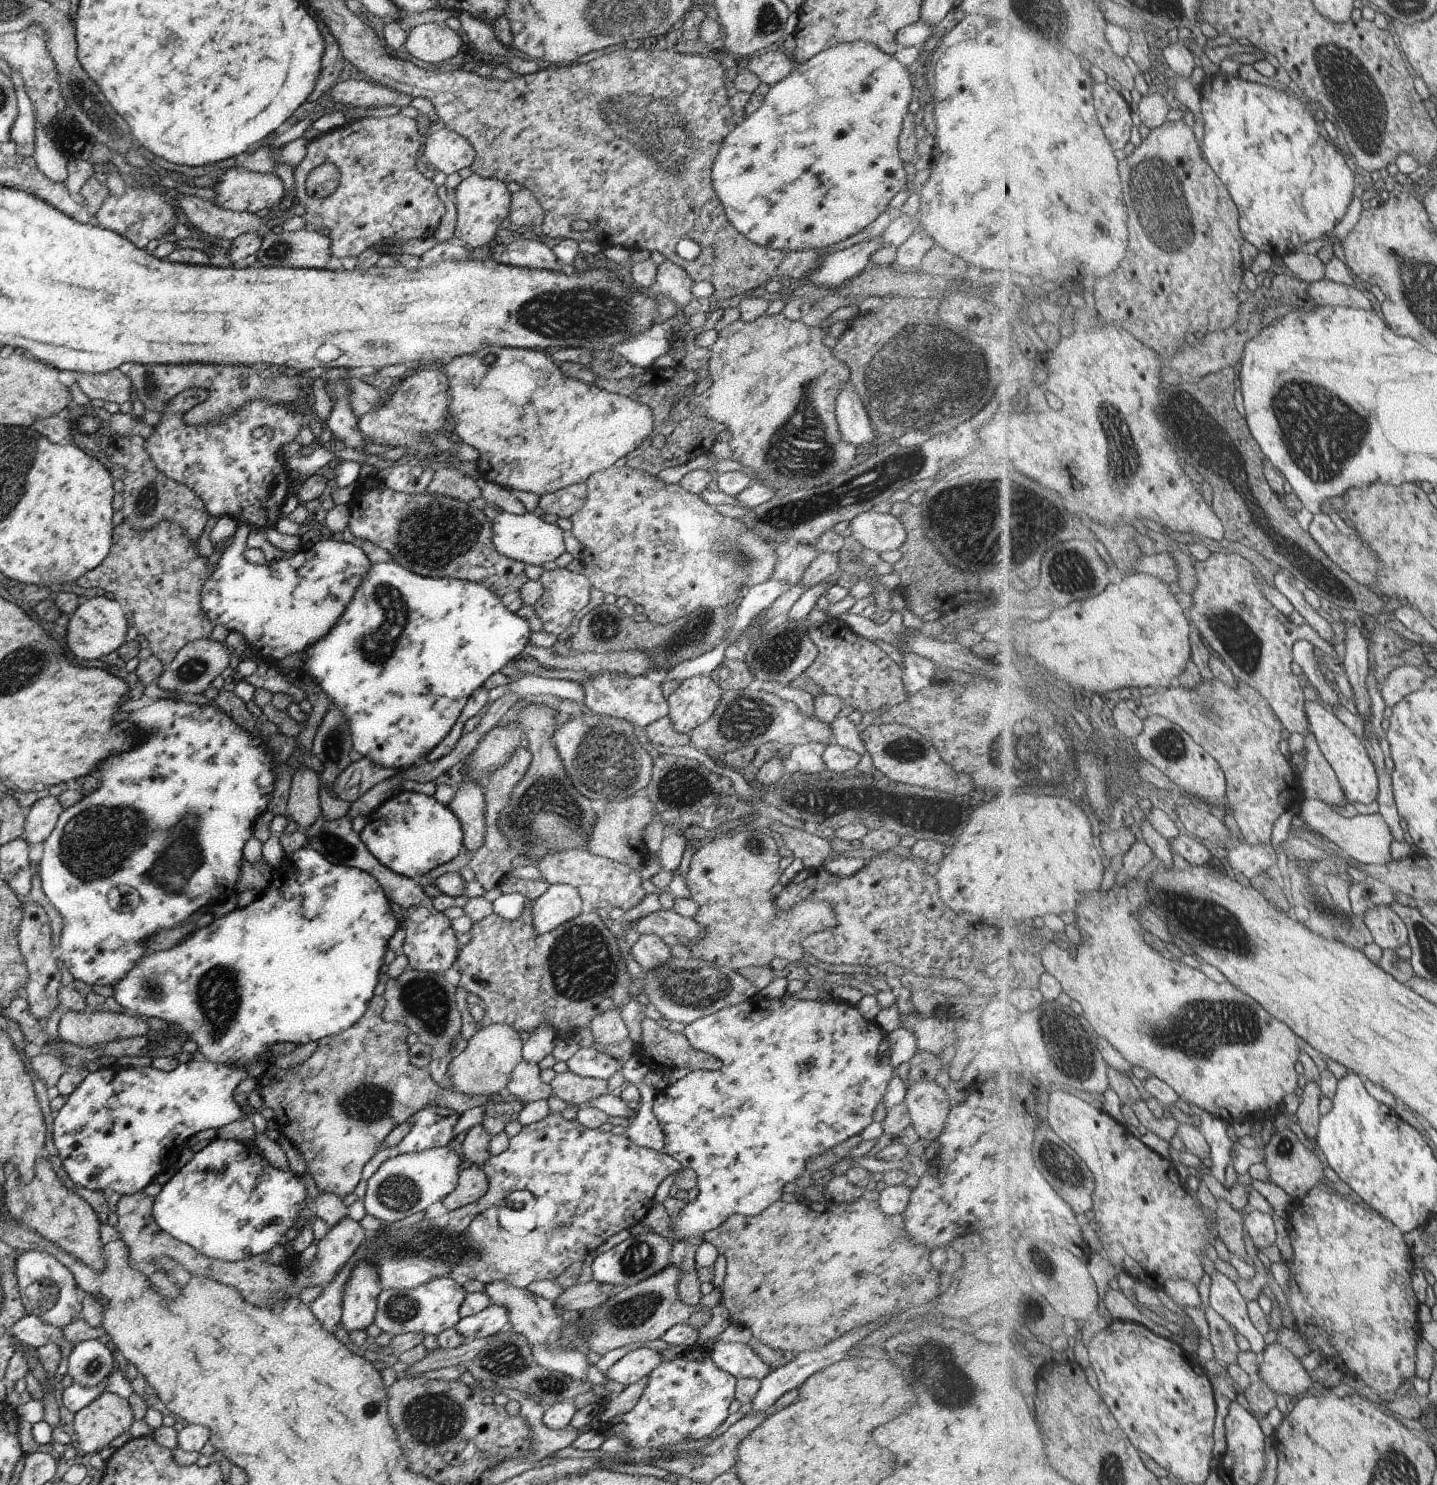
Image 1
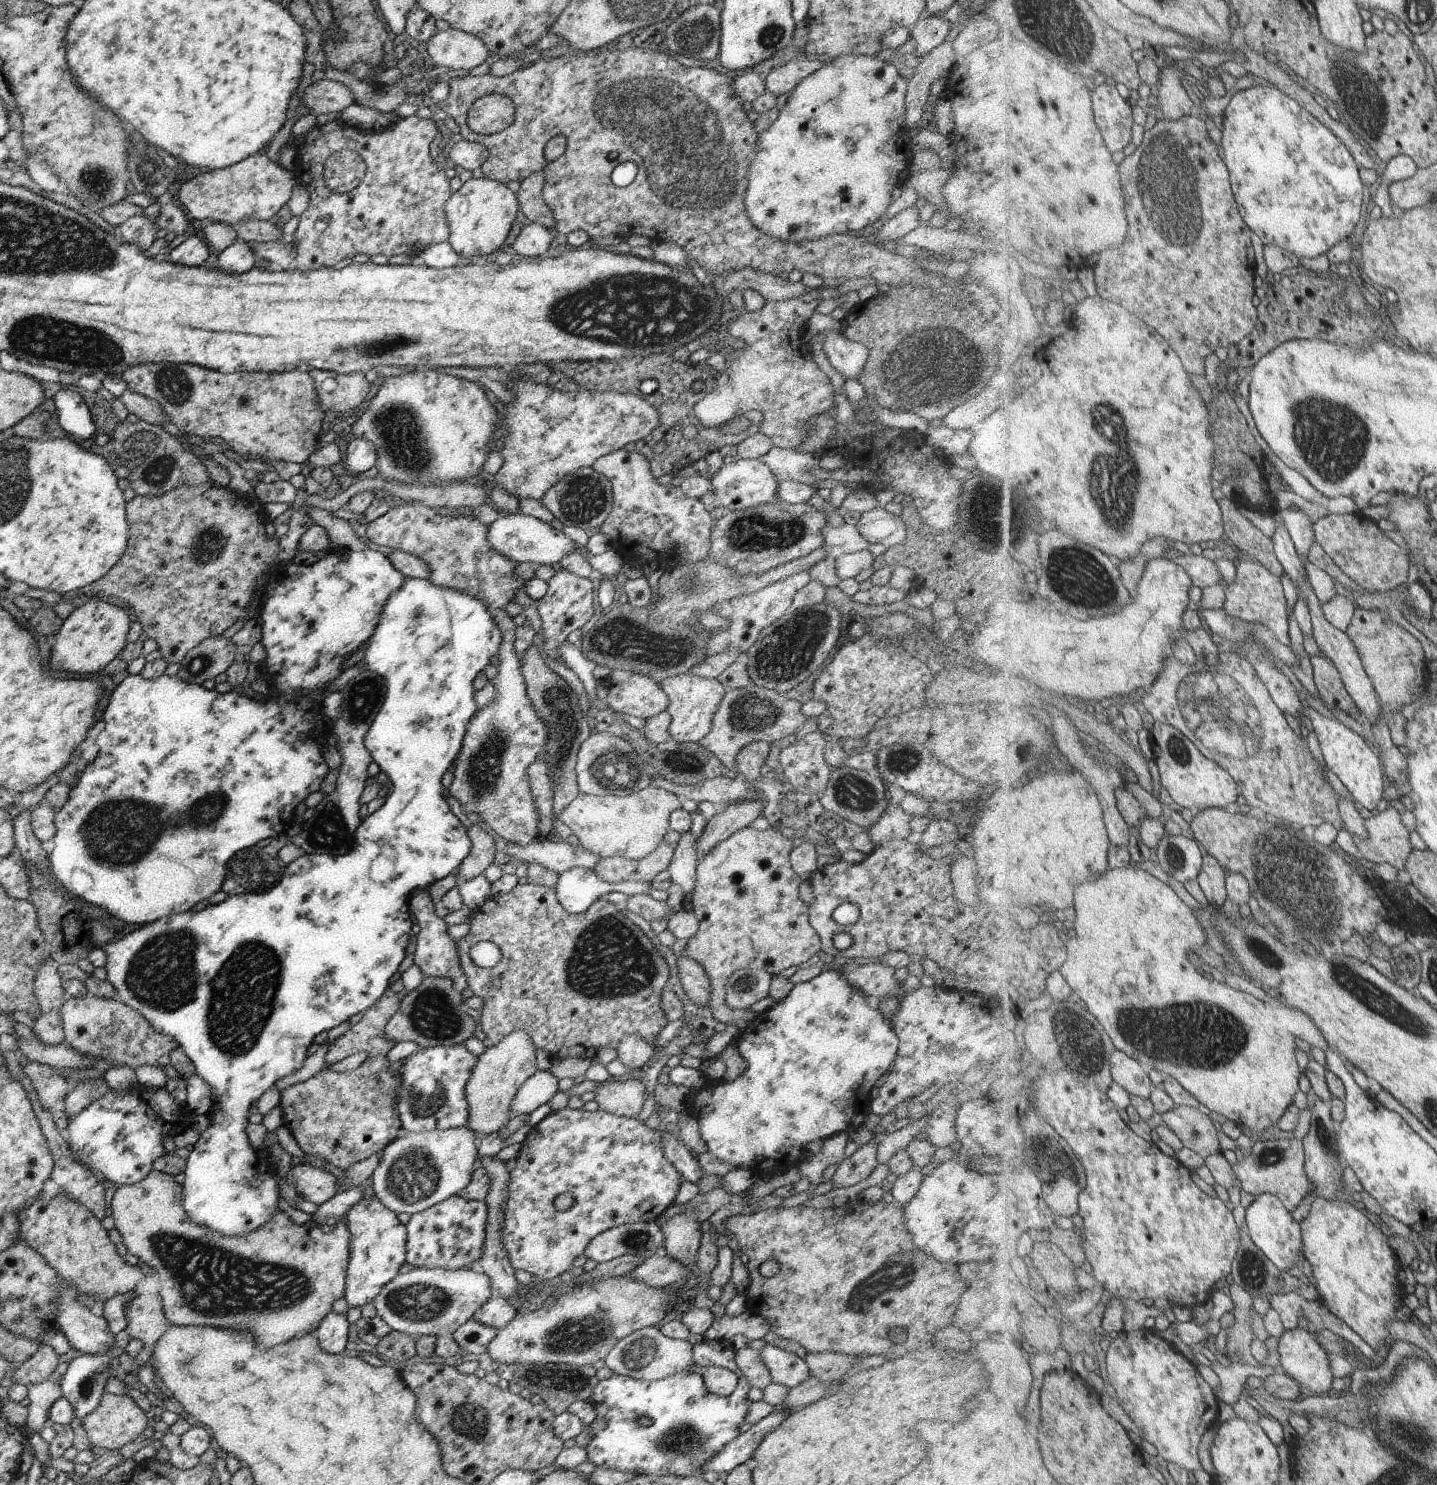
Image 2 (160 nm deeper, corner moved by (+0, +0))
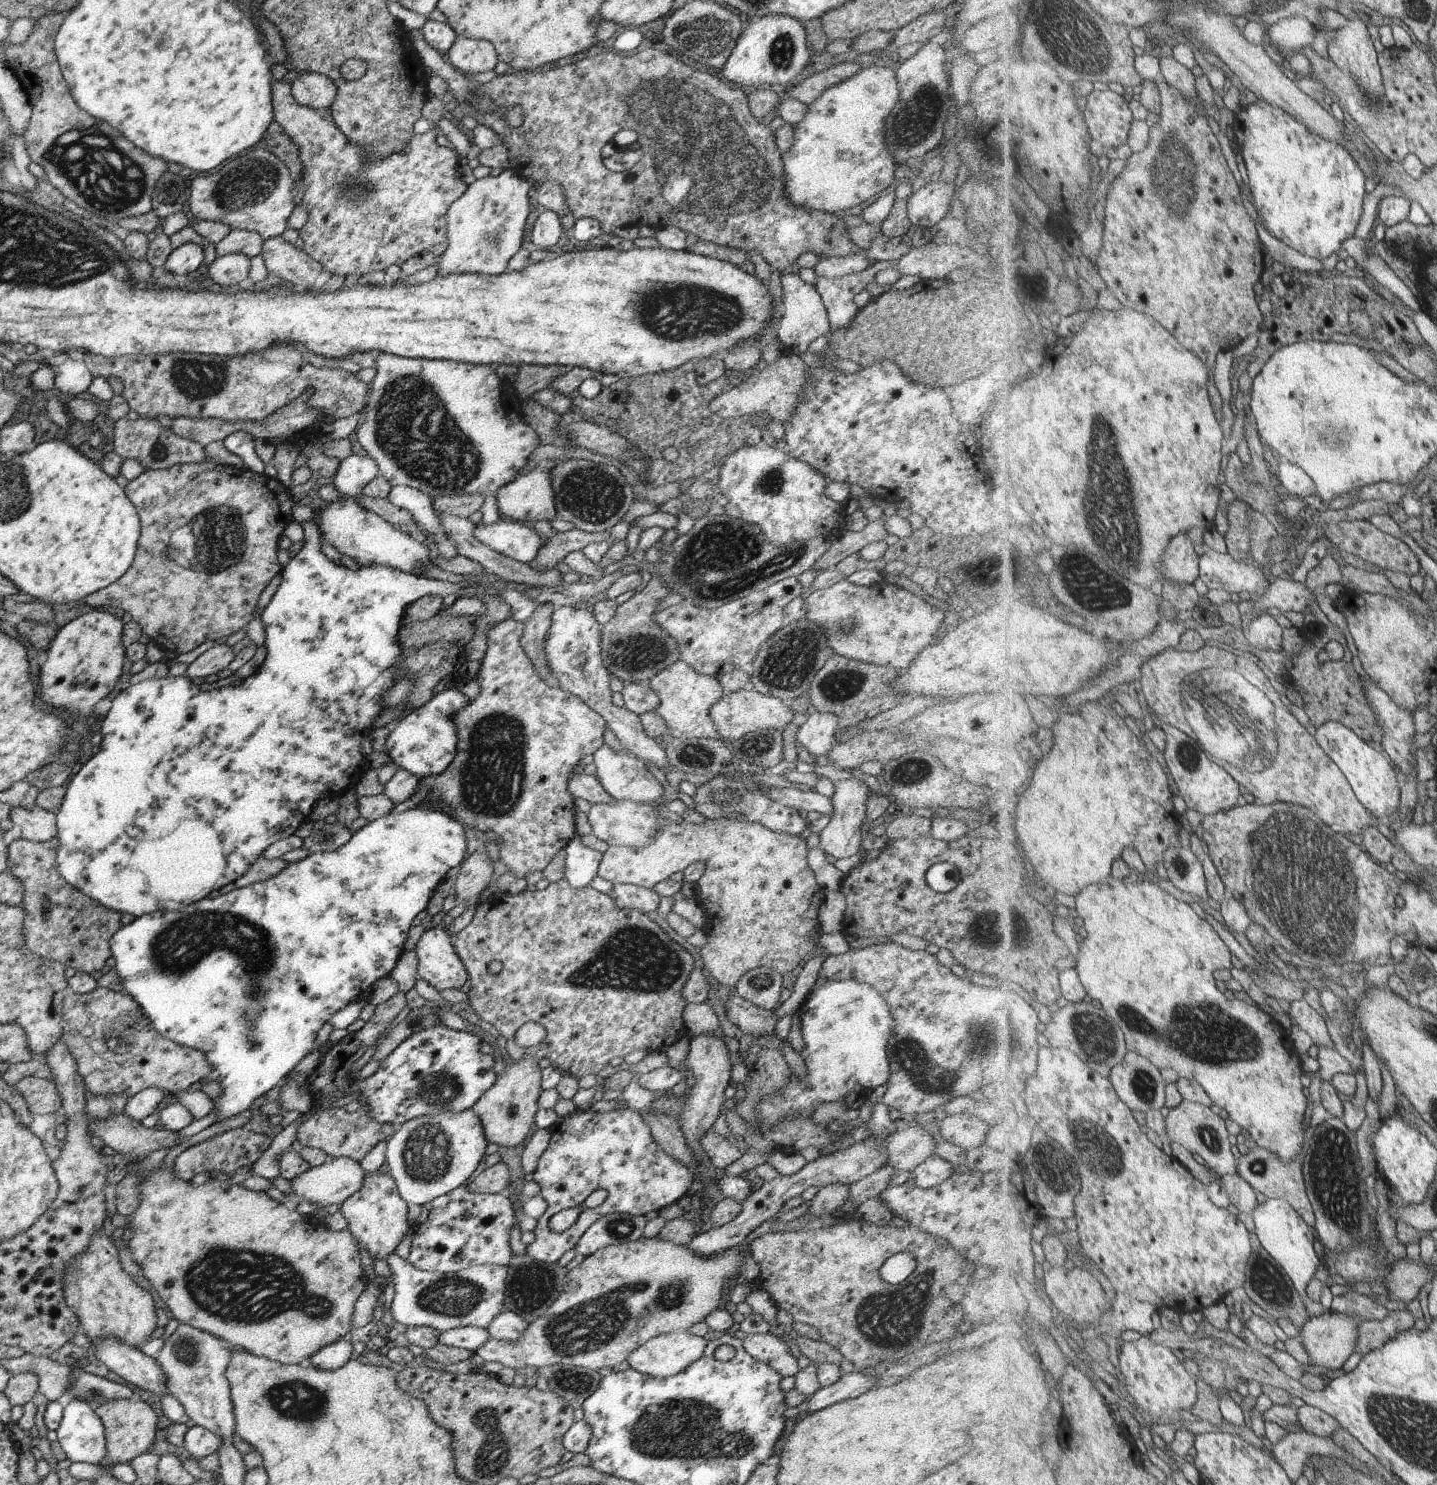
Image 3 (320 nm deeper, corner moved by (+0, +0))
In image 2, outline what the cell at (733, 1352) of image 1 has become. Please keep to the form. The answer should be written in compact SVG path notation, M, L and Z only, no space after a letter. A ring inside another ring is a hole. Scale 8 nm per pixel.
M767 1345L758 1350L758 1357L769 1370L772 1382L793 1388L810 1377L806 1362L792 1352Z

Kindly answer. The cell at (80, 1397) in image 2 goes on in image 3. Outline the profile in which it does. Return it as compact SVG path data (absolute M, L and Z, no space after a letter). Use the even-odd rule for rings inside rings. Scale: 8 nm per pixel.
M78 1399L64 1406L59 1428L52 1434L70 1462L97 1465L106 1457L104 1428L94 1410Z

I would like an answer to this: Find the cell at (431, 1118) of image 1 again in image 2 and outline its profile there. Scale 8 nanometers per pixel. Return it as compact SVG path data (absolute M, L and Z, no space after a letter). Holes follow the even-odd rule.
M463 1043L420 1047L405 1057L398 1072L398 1087L394 1094L401 1128L415 1131L445 1130L466 1126L467 1107L464 1086L472 1073L477 1057Z

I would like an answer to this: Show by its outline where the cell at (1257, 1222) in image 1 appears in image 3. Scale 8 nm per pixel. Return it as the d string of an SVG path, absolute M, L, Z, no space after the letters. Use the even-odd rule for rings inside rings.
M1269 1199L1265 1204L1257 1204L1252 1213L1253 1223L1255 1224L1255 1233L1259 1238L1263 1248L1271 1254L1273 1258L1287 1271L1294 1285L1304 1297L1311 1316L1323 1314L1323 1306L1317 1301L1312 1301L1306 1293L1308 1284L1315 1278L1317 1268L1321 1264L1321 1258L1315 1252L1315 1234L1309 1228L1305 1219L1289 1204L1285 1199Z

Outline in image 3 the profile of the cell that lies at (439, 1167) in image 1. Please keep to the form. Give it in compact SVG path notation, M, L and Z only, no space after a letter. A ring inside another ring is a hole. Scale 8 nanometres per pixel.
M471 1107L459 1112L429 1108L424 1115L406 1120L395 1130L387 1142L383 1164L387 1164L388 1173L393 1177L399 1196L409 1205L422 1205L447 1194L459 1185L465 1185L473 1170L477 1168L479 1160L485 1156L483 1152L486 1144L480 1120Z

